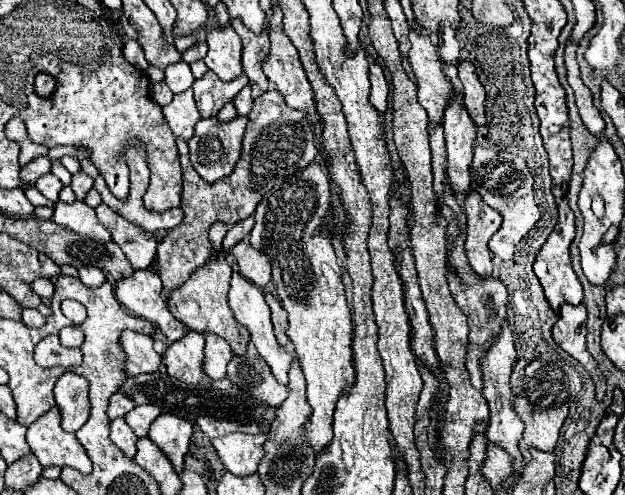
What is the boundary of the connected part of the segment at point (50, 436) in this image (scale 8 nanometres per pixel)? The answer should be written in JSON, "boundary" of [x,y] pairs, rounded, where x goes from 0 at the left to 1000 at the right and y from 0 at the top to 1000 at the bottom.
{"boundary":[[[91,820],[62,840],[43,865],[43,897],[50,901],[50,913],[59,921],[69,945],[114,941],[130,958],[146,958],[149,949],[146,929],[120,877],[98,865],[98,840]]]}

